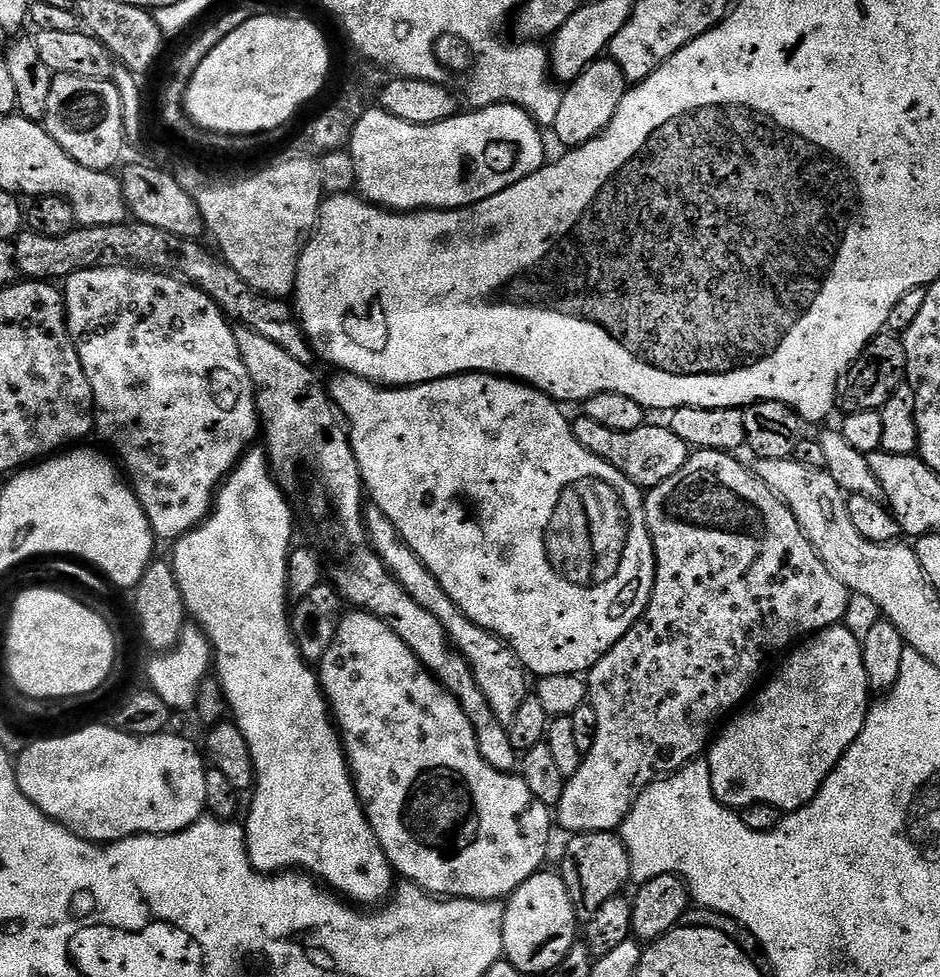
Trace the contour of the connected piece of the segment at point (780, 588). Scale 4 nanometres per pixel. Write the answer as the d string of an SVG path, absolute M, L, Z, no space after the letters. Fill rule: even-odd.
M709 448L693 451L686 466L682 466L678 474L666 478L666 482L658 486L647 489L644 498L644 517L656 555L656 581L652 587L652 600L638 618L638 622L634 622L632 629L586 673L587 703L592 704L594 714L598 714L598 734L594 734L594 746L590 746L590 750L583 753L576 773L565 779L562 798L554 805L555 823L559 827L561 824L568 834L616 832L630 814L642 790L646 790L653 780L676 772L685 764L691 764L709 747L714 729L753 695L754 689L761 683L760 675L763 674L764 667L779 652L787 653L794 642L803 641L809 634L821 632L823 628L835 628L844 619L850 599L849 588L838 578L834 578L826 562L822 562L822 558L806 538L802 526L798 526L792 511L756 477L751 467L743 468L736 459L735 455L715 452Z

